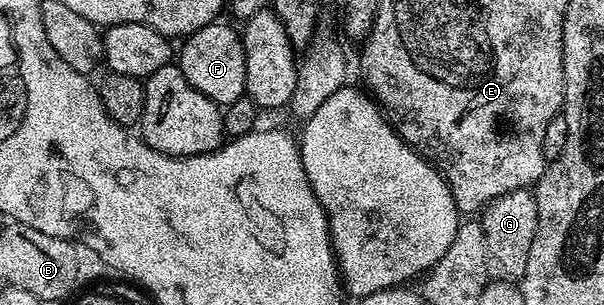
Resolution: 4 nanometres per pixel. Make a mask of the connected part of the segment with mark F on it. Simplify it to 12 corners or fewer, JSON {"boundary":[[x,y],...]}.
{"boundary":[[215,22],[181,41],[176,63],[219,106],[246,90],[239,29]]}

